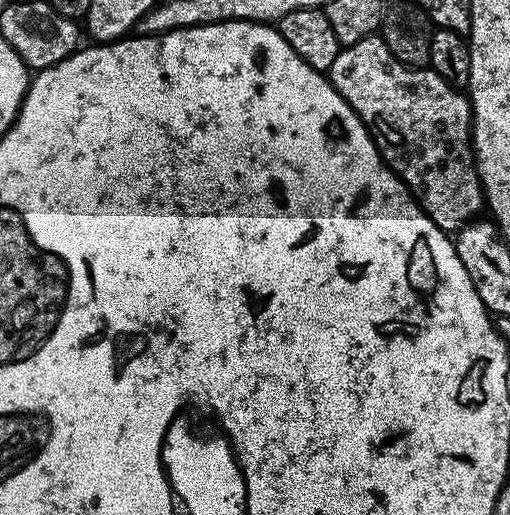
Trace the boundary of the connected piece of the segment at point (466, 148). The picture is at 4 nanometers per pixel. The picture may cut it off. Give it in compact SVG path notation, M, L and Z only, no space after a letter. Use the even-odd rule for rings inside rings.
M380 35L344 46L335 63L331 63L327 76L367 127L386 165L401 178L421 210L444 233L456 234L462 225L480 214L477 212L485 205L485 195L477 174L477 159L473 156L473 111L462 90L447 84L428 67L404 65L395 59Z

